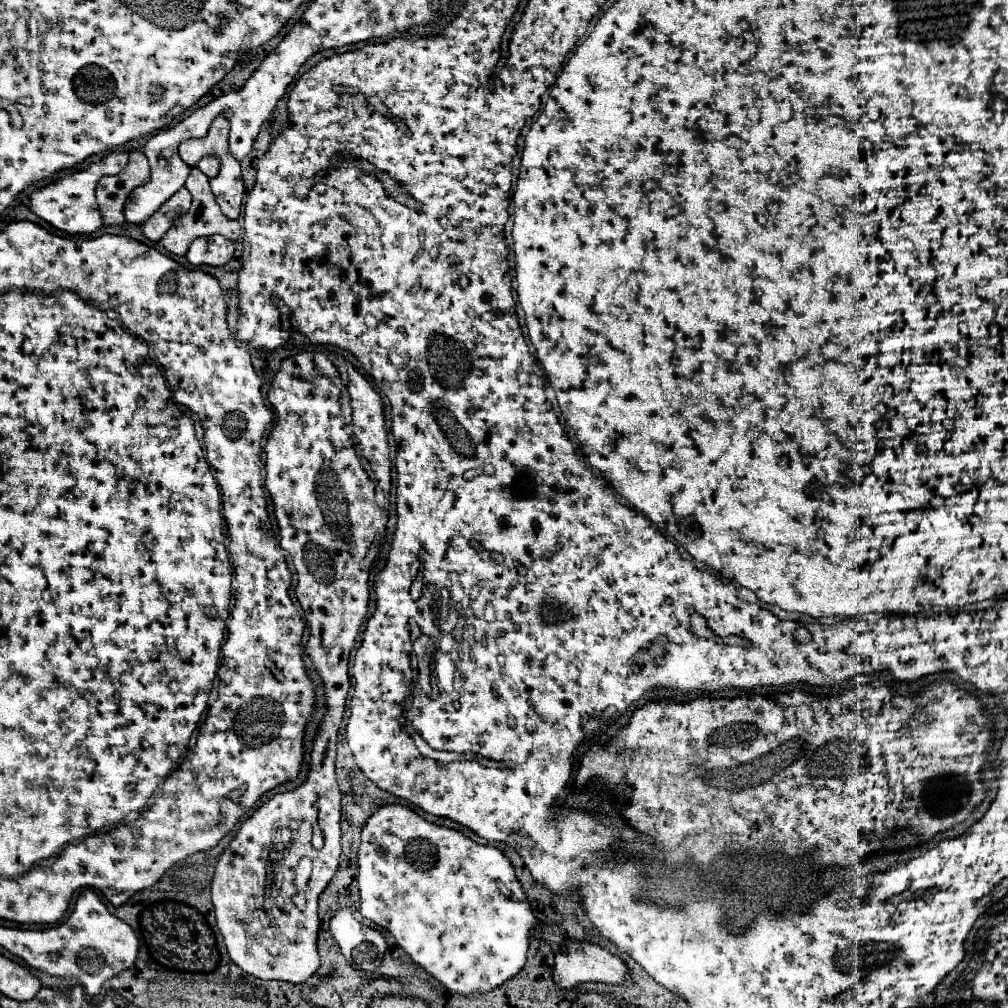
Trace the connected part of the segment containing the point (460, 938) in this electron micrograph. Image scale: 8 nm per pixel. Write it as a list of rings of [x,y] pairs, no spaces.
[[[384,805],[362,827],[362,843],[360,843],[360,853],[358,853],[358,867],[360,867],[358,885],[360,885],[360,913],[362,913],[362,917],[366,917],[368,921],[376,923],[378,927],[390,931],[392,937],[396,939],[396,943],[412,957],[412,961],[418,963],[422,969],[426,969],[448,991],[458,993],[458,995],[482,995],[482,993],[488,993],[488,991],[496,989],[504,981],[512,979],[524,967],[528,941],[534,935],[534,929],[536,929],[538,921],[536,921],[536,917],[534,917],[534,913],[532,913],[532,909],[528,905],[528,899],[526,899],[526,895],[522,891],[520,881],[516,879],[514,867],[510,865],[510,861],[496,847],[478,845],[472,839],[464,837],[460,831],[434,825],[434,823],[426,821],[424,817],[420,817],[418,813],[414,813],[412,809],[408,809],[404,805]]]

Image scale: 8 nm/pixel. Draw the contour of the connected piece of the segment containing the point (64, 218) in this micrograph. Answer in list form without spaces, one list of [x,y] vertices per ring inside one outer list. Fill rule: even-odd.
[[[112,151],[106,157],[102,157],[100,161],[84,167],[82,171],[76,173],[68,173],[64,177],[60,177],[58,181],[36,189],[30,195],[30,211],[40,217],[42,221],[50,223],[54,229],[70,233],[70,235],[82,235],[82,233],[94,233],[96,229],[102,227],[102,217],[100,211],[96,207],[96,197],[94,197],[94,189],[100,181],[100,177],[106,175],[116,175],[120,173],[124,167],[128,165],[128,153],[124,151]]]

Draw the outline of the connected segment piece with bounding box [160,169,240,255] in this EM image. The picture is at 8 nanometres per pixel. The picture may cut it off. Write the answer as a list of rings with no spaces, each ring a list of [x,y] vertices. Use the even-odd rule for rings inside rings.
[[[192,169],[192,173],[186,179],[185,187],[192,193],[192,207],[188,209],[188,213],[184,213],[180,219],[174,221],[174,225],[168,229],[168,233],[164,233],[164,239],[160,239],[160,245],[172,253],[172,255],[186,255],[190,241],[194,241],[196,237],[202,235],[214,235],[220,233],[232,241],[236,241],[240,237],[240,225],[238,221],[226,221],[220,207],[216,205],[212,193],[210,193],[210,179],[206,175],[200,173],[200,169]]]

